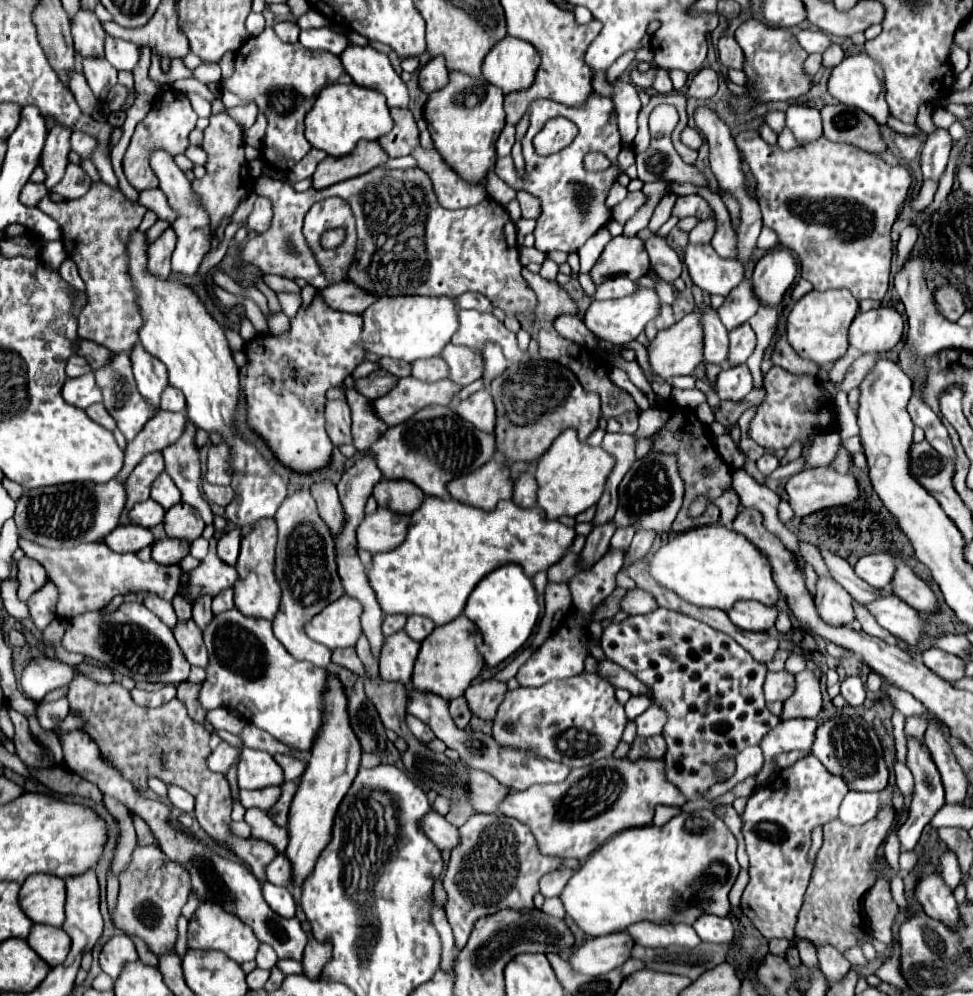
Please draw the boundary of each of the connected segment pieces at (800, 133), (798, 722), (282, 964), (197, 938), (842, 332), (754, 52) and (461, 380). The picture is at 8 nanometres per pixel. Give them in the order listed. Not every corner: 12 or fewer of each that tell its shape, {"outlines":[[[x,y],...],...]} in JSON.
{"outlines":[[[788,106],[786,126],[796,140],[822,136],[820,112]],[[780,720],[762,738],[764,768],[756,776],[764,786],[778,766],[776,754],[806,752],[814,742],[816,722]],[[291,959],[278,960],[277,964],[285,976],[302,974],[303,966]],[[200,902],[188,948],[254,960],[258,938],[216,902]],[[810,290],[788,314],[800,358],[826,366],[848,350],[858,300]],[[750,18],[736,30],[750,100],[788,102],[810,90],[806,52],[788,28]],[[448,344],[442,358],[450,380],[468,386],[482,378],[484,356],[468,346]]]}

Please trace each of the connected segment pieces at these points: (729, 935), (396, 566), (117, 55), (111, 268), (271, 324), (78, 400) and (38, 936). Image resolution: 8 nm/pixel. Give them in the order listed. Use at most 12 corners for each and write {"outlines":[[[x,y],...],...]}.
{"outlines":[[[700,916],[694,922],[702,942],[734,940],[728,918]],[[428,496],[404,544],[374,556],[386,614],[460,616],[486,574],[528,578],[574,528],[512,500]],[[106,36],[106,60],[116,70],[134,70],[138,46]],[[94,182],[38,208],[86,284],[78,336],[130,352],[142,318],[126,242],[146,208]],[[268,312],[266,322],[272,334],[288,330],[288,316],[284,312]],[[88,372],[66,378],[62,396],[84,408],[102,402],[102,392]],[[34,924],[28,946],[52,968],[70,952],[62,928]]]}

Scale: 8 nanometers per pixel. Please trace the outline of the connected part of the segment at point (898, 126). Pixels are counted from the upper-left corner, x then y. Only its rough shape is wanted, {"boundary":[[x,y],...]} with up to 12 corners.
{"boundary":[[890,118],[888,126],[906,136],[918,136],[918,124],[902,124]]}

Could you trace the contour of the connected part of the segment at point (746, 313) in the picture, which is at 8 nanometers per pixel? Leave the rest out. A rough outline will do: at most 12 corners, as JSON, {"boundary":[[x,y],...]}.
{"boundary":[[750,282],[726,296],[718,308],[728,330],[748,322],[760,304]]}

